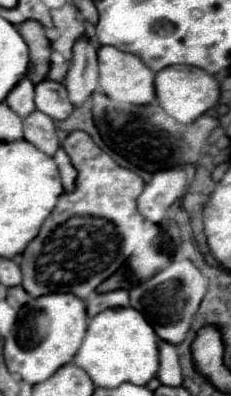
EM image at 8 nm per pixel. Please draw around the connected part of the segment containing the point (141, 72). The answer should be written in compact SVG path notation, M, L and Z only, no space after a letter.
M114 46L98 48L98 66L100 66L100 90L114 100L130 102L130 104L150 104L156 96L154 90L154 72L130 52L122 52Z

